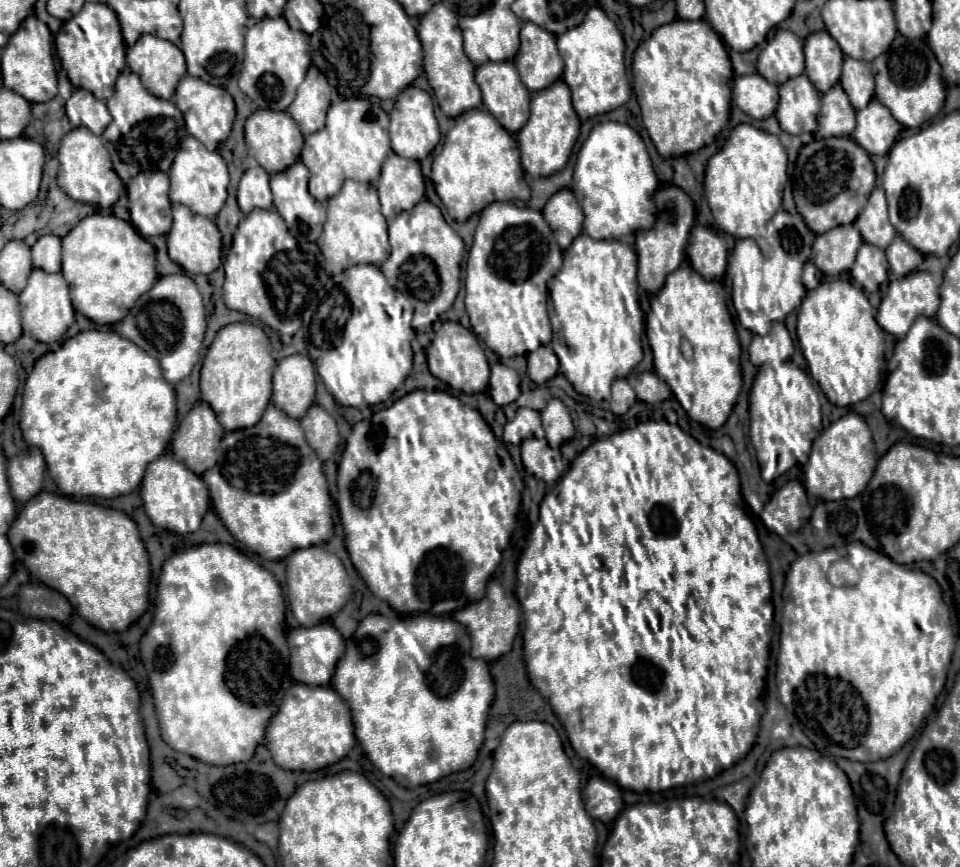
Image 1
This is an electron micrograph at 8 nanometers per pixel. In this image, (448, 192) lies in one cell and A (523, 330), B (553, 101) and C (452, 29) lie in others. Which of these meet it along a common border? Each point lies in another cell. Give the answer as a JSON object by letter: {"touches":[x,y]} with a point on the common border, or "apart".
{"A":{"touches":[495,201]},"B":{"touches":[519,156]},"C":{"touches":[468,110]}}

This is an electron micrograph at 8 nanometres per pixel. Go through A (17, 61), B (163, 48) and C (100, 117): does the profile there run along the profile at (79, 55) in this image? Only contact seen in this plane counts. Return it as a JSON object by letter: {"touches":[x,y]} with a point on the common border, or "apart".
{"A":{"touches":[54,48]},"B":{"touches":[125,56]},"C":{"touches":[91,92]}}

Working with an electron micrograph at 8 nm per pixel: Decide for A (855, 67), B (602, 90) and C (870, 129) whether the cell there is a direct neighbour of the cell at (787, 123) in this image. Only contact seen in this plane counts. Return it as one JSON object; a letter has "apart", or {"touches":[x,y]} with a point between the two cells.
{"A":"apart","B":"apart","C":"apart"}

